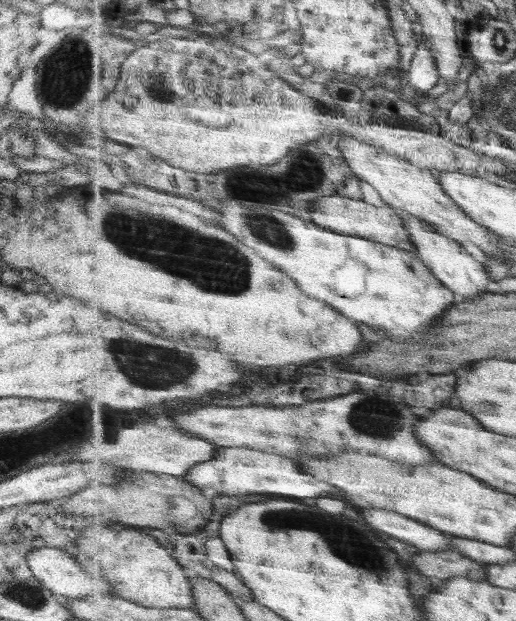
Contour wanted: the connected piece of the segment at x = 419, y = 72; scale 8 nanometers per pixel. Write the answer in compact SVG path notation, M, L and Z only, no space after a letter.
M422 42L409 69L409 83L425 95L440 83L440 79L436 54Z

